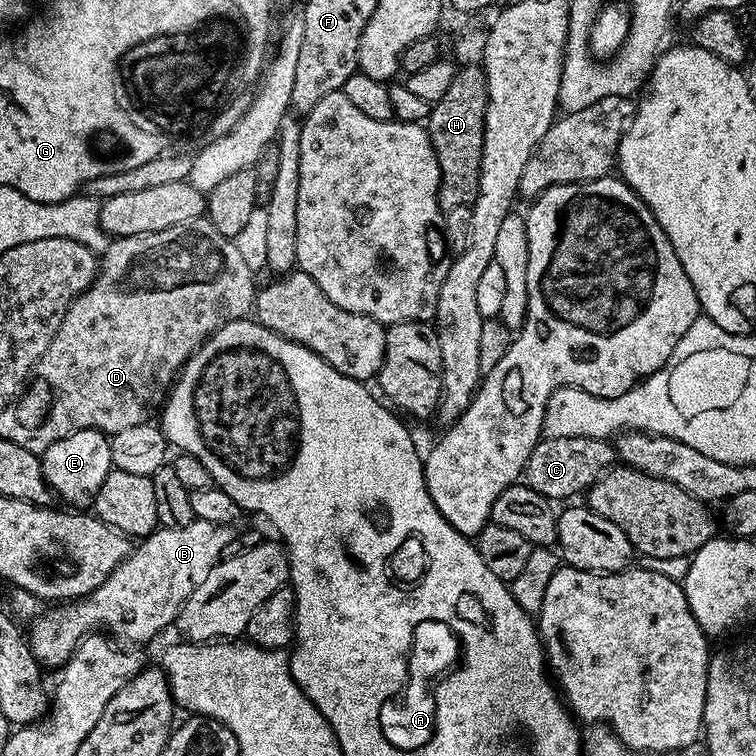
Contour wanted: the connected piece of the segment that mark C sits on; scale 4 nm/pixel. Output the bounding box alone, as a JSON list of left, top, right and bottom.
[523,436,618,502]

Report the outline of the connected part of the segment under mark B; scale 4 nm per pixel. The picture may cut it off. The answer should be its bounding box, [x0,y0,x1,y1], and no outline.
[26,519,237,670]

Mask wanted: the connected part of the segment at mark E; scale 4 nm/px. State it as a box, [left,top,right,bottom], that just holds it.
[40,428,112,510]

